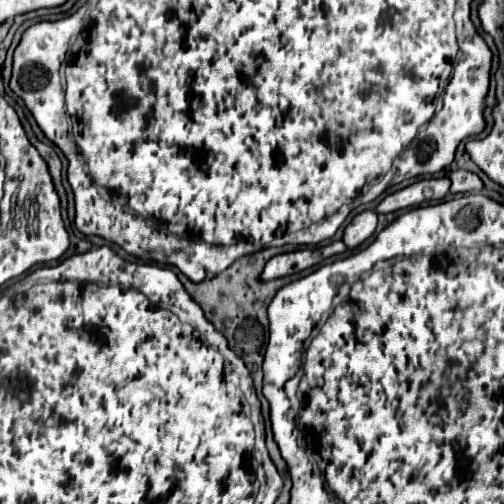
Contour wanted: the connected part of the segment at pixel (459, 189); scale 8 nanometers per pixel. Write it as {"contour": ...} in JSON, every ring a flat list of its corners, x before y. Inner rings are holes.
{"contour":[[463,169,453,171,449,179,451,179,451,193,471,193,483,189,483,181,471,171,463,171]]}

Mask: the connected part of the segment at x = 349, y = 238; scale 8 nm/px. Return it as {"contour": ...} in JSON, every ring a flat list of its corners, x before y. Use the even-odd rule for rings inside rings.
{"contour":[[361,211,345,227,345,231,343,231,343,243,349,249,355,249,357,245,361,245,363,241,367,241,375,233,375,227,377,227,377,213,375,211]]}

